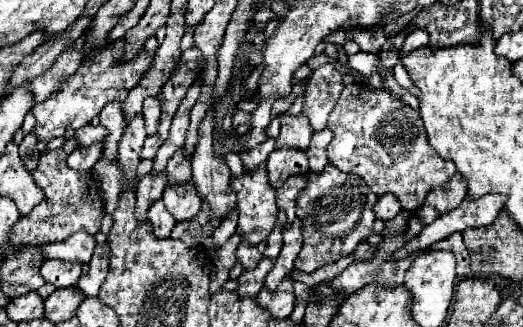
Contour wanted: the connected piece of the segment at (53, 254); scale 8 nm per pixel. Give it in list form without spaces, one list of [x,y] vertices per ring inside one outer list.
[[[76,232],[76,236],[70,236],[64,242],[54,242],[54,244],[42,244],[40,252],[44,254],[46,260],[64,260],[64,262],[80,262],[88,264],[92,254],[94,254],[96,242],[92,236],[86,232]]]

